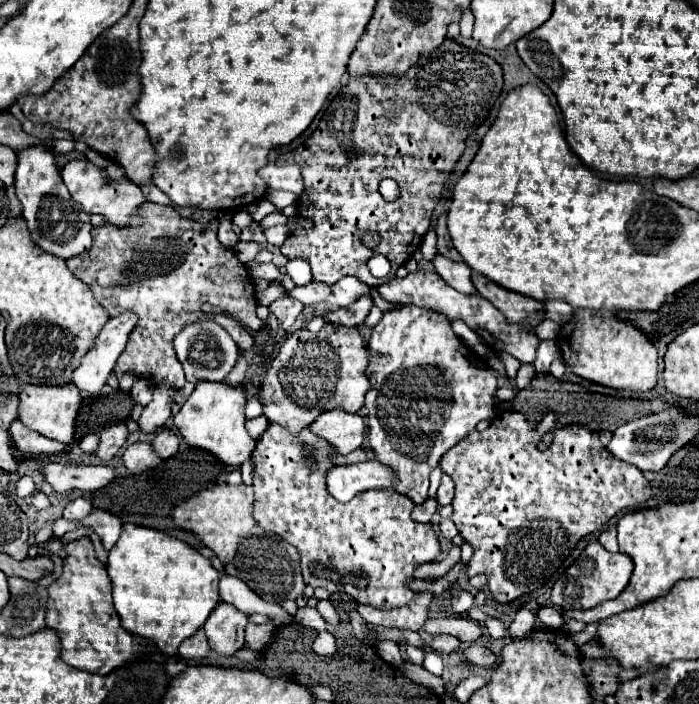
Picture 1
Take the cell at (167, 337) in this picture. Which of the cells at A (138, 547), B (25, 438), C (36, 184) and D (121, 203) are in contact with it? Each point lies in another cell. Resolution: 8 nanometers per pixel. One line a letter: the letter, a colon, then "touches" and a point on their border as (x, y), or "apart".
A: apart
B: apart
C: touches (84, 250)
D: touches (129, 225)

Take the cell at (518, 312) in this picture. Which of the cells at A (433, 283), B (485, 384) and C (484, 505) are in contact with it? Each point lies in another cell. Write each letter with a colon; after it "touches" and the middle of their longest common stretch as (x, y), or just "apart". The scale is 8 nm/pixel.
A: touches (499, 309)
B: apart
C: apart

